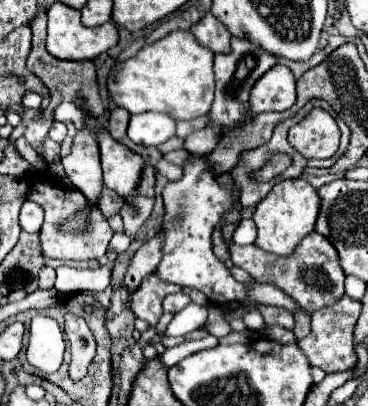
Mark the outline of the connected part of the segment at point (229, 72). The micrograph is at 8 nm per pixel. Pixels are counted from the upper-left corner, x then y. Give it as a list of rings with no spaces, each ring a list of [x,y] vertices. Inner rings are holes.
[[[232,37],[230,41],[232,51],[230,53],[218,53],[214,61],[214,75],[216,75],[216,99],[212,103],[212,119],[216,125],[224,125],[228,129],[240,125],[246,119],[248,111],[248,95],[252,85],[270,69],[276,65],[276,57],[268,51],[264,51],[258,43],[244,39],[244,37]]]

